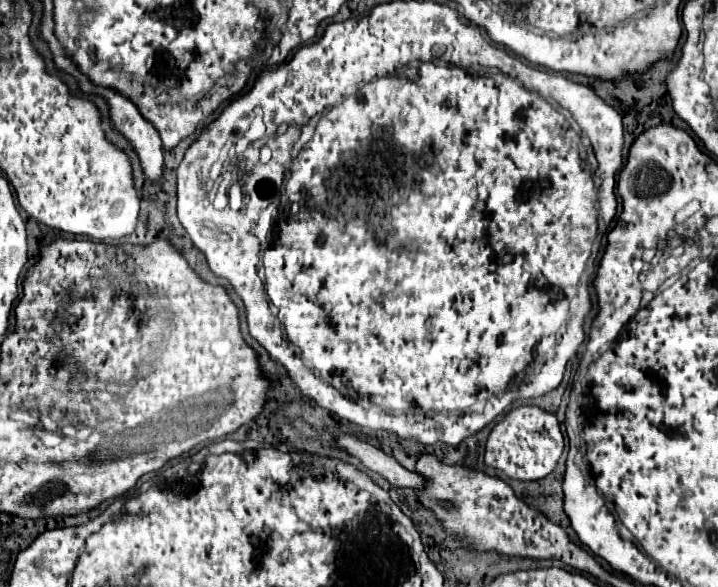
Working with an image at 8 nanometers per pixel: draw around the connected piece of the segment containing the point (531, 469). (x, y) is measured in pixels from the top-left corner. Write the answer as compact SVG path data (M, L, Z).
M523 405L507 413L491 431L485 449L485 465L497 469L509 479L517 481L539 481L551 475L557 467L557 461L563 453L563 435L555 415Z

